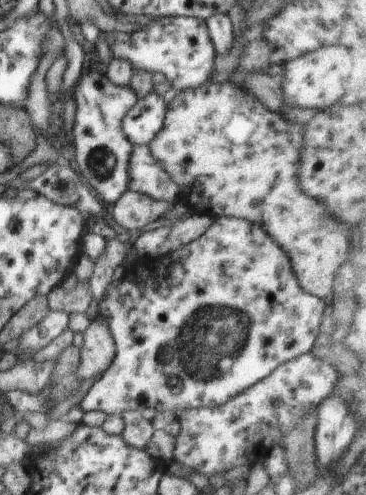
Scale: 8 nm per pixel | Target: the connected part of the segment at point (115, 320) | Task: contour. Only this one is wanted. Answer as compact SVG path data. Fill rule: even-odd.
M220 216L214 219L213 224L192 243L157 258L138 258L128 267L121 280L112 281L106 288L101 302L97 304L96 317L100 315L108 326L115 341L115 356L110 367L90 387L86 396L79 403L79 407L84 412L100 410L107 413L108 416L112 414L122 416L128 410L140 412L145 407L152 407L157 412L177 412L190 408L211 409L222 405L270 375L270 371L276 366L286 363L300 354L310 352L323 335L321 325L326 320L327 311L331 304L330 301L306 293L300 287L286 252L282 251L282 248L260 226L240 218Z

